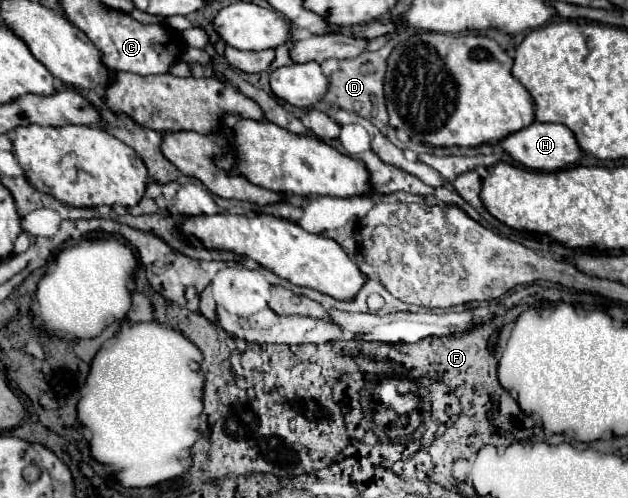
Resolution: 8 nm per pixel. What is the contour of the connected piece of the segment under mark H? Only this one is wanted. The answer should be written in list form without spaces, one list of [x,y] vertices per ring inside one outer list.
[[[531,123],[529,127],[523,127],[511,135],[507,135],[503,141],[499,141],[499,147],[503,147],[517,163],[529,169],[537,171],[557,171],[567,165],[573,165],[583,153],[577,145],[577,139],[565,125],[557,123]]]

